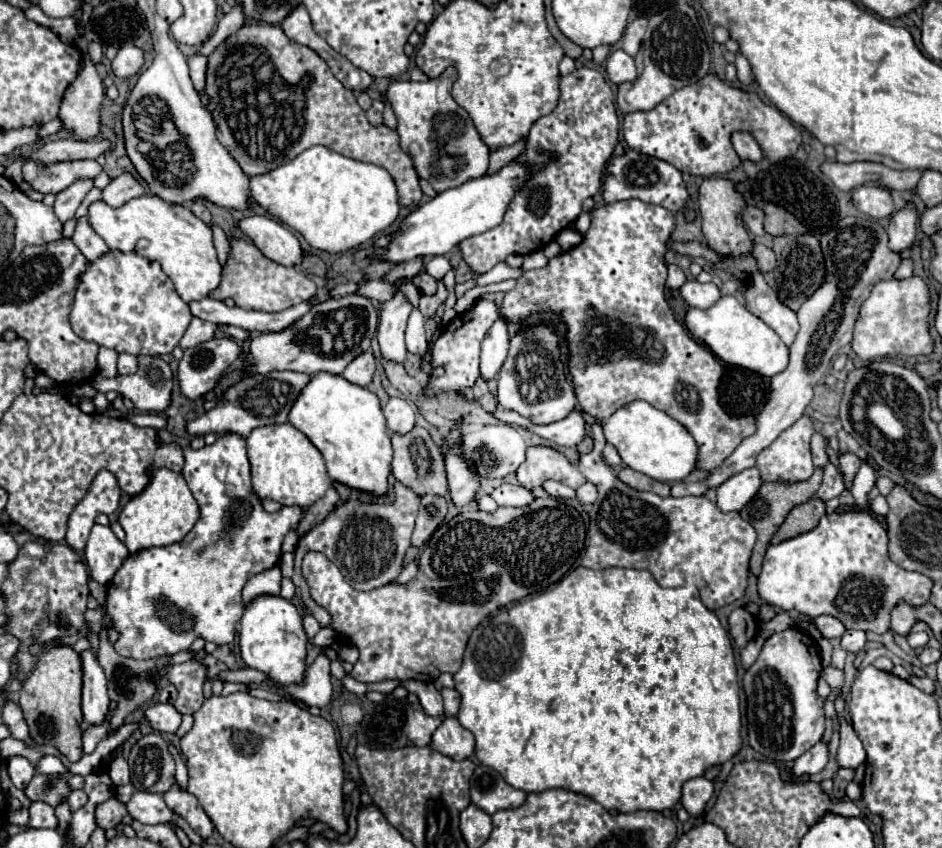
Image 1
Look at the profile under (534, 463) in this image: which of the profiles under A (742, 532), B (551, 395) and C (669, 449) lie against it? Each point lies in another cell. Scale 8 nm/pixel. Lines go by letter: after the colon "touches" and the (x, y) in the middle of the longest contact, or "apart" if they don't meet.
A: touches (581, 472)
B: apart
C: apart

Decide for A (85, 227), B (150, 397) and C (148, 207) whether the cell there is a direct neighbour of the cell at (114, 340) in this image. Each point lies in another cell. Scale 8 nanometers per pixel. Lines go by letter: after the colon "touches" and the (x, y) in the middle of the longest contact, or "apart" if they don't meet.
A: touches (99, 257)
B: touches (148, 355)
C: touches (155, 261)

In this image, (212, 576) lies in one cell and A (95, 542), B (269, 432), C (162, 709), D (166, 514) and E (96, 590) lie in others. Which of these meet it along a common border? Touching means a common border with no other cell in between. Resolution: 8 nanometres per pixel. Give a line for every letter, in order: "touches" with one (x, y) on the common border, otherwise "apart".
A: touches (118, 569)
B: touches (250, 471)
C: apart
D: touches (189, 530)
E: touches (106, 598)

